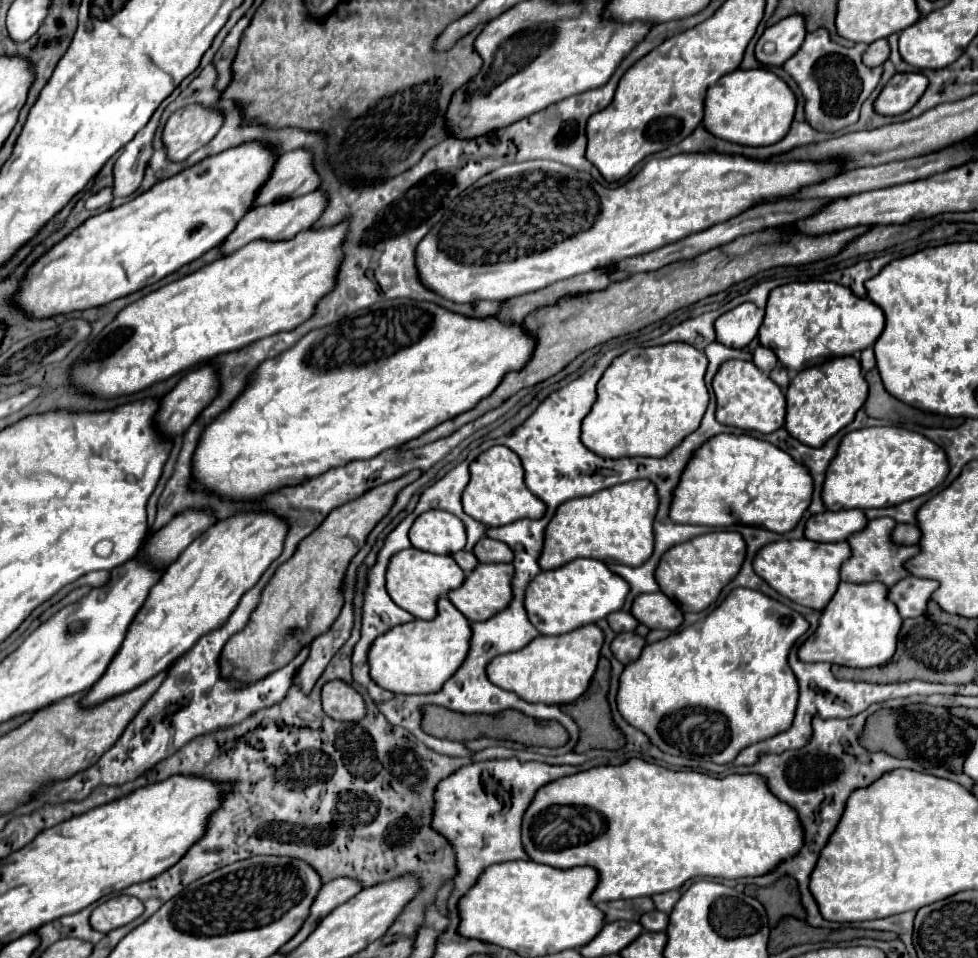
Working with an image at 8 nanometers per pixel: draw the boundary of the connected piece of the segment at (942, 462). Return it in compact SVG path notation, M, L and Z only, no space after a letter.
M863 428L843 436L823 482L823 504L827 510L841 508L885 508L923 496L943 484L949 474L945 452L929 438L899 428Z

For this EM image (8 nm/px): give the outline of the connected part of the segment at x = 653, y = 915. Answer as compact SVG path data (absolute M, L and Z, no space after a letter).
M653 910L653 912L647 912L641 916L641 926L643 930L651 930L651 932L663 932L665 926L667 926L667 914L665 912L659 912L659 910Z

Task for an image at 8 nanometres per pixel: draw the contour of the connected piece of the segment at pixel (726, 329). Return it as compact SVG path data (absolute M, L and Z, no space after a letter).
M751 302L741 304L717 318L715 322L717 342L731 348L745 348L757 336L761 322L763 310L759 310Z

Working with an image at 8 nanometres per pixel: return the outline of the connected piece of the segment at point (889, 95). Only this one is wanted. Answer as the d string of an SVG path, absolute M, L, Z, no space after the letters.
M919 72L895 74L879 92L877 100L873 102L873 110L881 116L903 114L905 110L915 106L915 102L925 92L927 84L927 78Z

